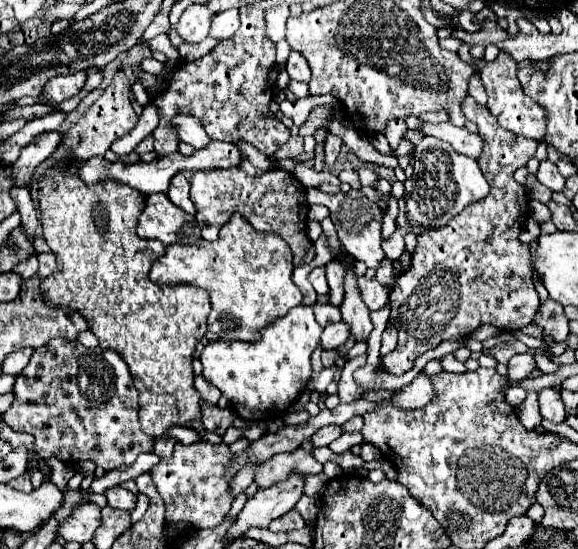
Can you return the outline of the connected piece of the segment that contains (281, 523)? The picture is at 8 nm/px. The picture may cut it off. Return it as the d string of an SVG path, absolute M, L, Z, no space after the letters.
M289 510L289 512L283 514L281 518L273 520L273 522L269 524L269 530L273 530L273 532L287 532L287 530L303 528L303 526L305 526L303 516L301 516L297 510Z

